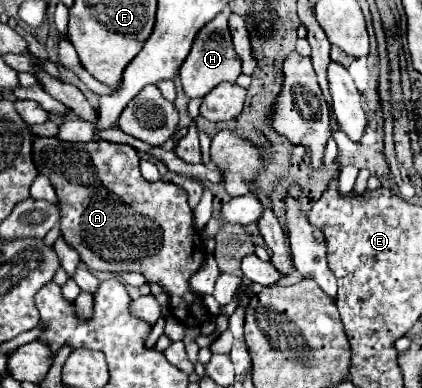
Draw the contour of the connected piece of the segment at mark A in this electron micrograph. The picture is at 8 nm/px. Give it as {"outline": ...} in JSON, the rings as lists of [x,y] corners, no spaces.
{"outline":[[[34,136],[32,138],[32,160],[38,168],[38,174],[46,176],[56,194],[58,194],[58,208],[60,208],[60,232],[62,232],[62,238],[66,240],[68,246],[72,246],[78,254],[80,254],[80,260],[90,268],[90,270],[100,270],[100,272],[116,272],[116,274],[124,274],[124,272],[140,272],[146,280],[150,282],[158,282],[160,286],[164,286],[164,290],[168,292],[170,296],[170,308],[172,308],[172,314],[178,322],[182,324],[188,324],[188,326],[200,326],[206,318],[208,318],[208,312],[204,308],[204,302],[198,294],[194,294],[190,288],[188,288],[188,280],[190,276],[200,268],[200,264],[204,262],[206,258],[206,250],[204,250],[204,244],[202,244],[202,238],[200,234],[190,228],[192,226],[192,210],[188,206],[188,200],[186,200],[186,192],[184,188],[172,184],[172,182],[148,182],[142,178],[140,174],[140,168],[138,168],[138,154],[132,146],[128,144],[112,144],[112,142],[106,142],[106,140],[96,140],[96,142],[88,142],[88,144],[70,144],[70,142],[62,142],[58,138],[42,138],[42,136]]]}

